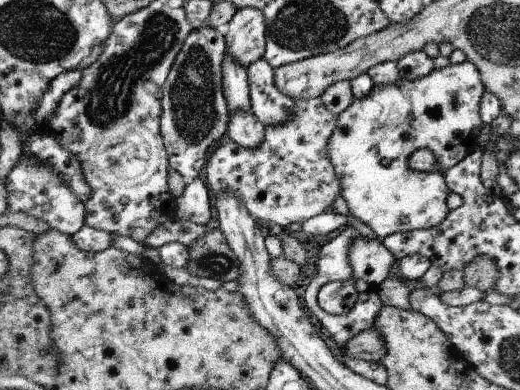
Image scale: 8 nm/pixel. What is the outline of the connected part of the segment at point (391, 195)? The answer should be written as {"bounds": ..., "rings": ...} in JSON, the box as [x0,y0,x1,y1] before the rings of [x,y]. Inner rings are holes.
{"bounds":[327,61,486,239],"rings":[[[472,61],[432,69],[426,76],[414,80],[398,79],[394,84],[374,85],[368,96],[354,99],[337,116],[337,124],[327,144],[328,158],[341,184],[349,214],[368,224],[378,239],[394,233],[437,227],[449,215],[446,198],[451,190],[441,170],[456,166],[479,147],[478,135],[484,126],[480,116],[481,98],[486,92],[479,70]],[[428,149],[436,157],[440,169],[432,172],[414,170],[408,162],[410,155]]]}

